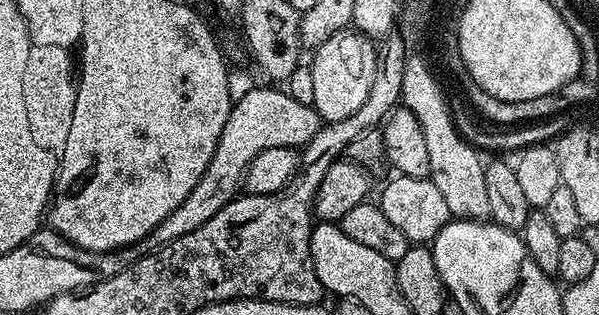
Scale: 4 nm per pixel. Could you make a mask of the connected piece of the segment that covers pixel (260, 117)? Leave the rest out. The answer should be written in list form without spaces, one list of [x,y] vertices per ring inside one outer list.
[[[267,87],[271,88],[251,88],[240,100],[238,97],[232,103],[231,113],[225,122],[225,130],[221,130],[221,138],[217,138],[217,146],[213,150],[213,158],[209,158],[209,166],[205,166],[205,174],[201,174],[197,186],[193,186],[189,198],[185,198],[185,202],[181,202],[181,206],[177,206],[177,210],[173,210],[165,218],[165,222],[158,224],[154,232],[147,237],[145,244],[148,249],[155,250],[177,238],[185,238],[185,234],[193,234],[193,230],[197,230],[197,226],[202,226],[204,222],[209,222],[209,218],[213,218],[213,214],[217,214],[221,206],[236,199],[244,187],[248,166],[253,162],[253,158],[257,158],[257,154],[261,154],[261,150],[273,150],[273,146],[299,150],[311,141],[313,134],[317,134],[321,119],[312,105],[297,102],[285,90],[279,89],[278,92],[275,89],[278,87]]]

